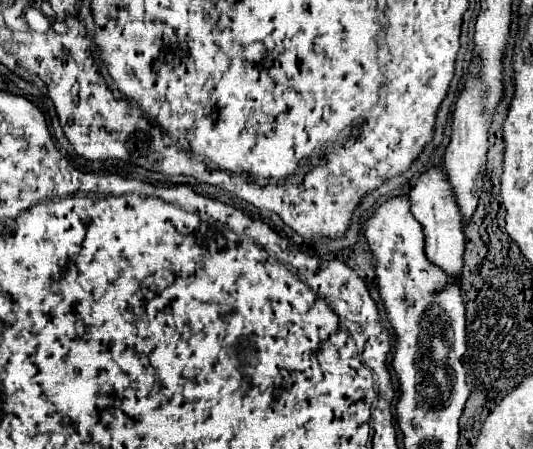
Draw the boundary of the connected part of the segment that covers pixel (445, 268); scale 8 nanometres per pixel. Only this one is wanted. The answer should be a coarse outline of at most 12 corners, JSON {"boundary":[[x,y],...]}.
{"boundary":[[442,168],[418,178],[410,212],[426,258],[460,278],[464,234]]}

